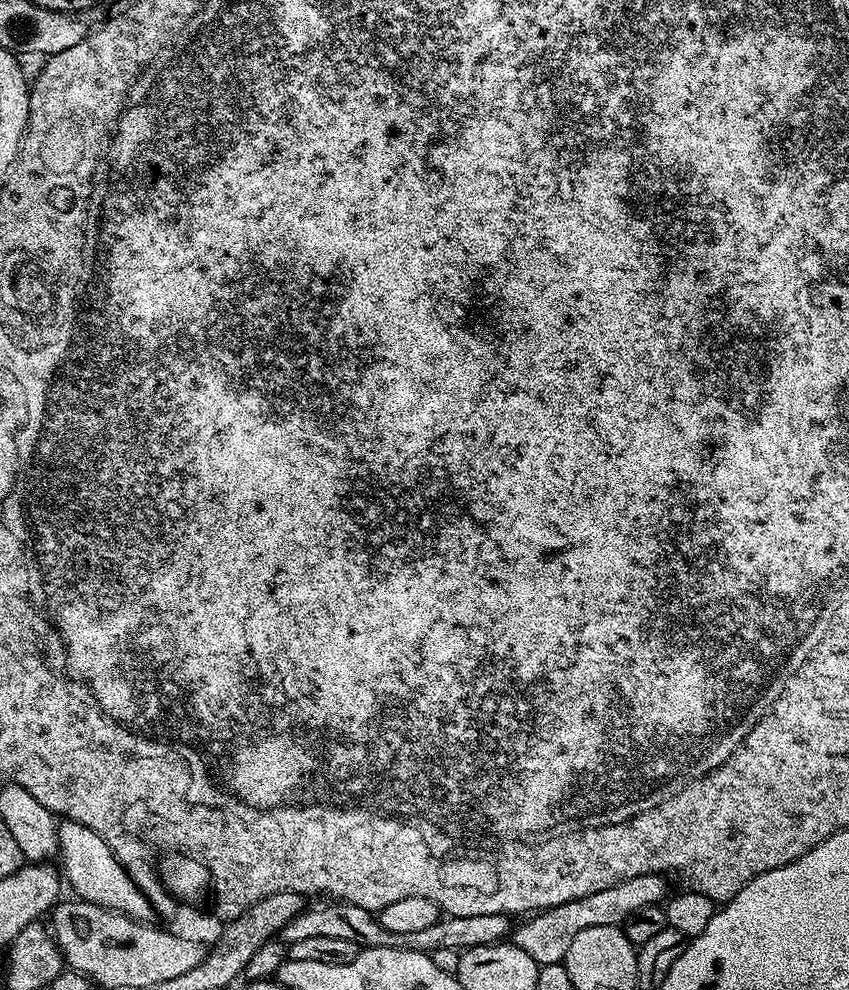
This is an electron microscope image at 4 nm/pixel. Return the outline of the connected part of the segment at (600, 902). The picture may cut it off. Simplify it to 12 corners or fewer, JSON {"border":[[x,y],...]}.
{"border":[[660,874],[521,919],[510,936],[538,965],[559,964],[574,934],[623,925],[669,895]]}

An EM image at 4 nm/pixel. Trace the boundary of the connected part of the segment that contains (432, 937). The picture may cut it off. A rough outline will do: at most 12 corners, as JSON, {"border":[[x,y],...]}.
{"border":[[345,900],[305,907],[284,924],[285,945],[346,938],[361,950],[430,954],[499,944],[514,928],[502,914],[445,915],[390,934]]}

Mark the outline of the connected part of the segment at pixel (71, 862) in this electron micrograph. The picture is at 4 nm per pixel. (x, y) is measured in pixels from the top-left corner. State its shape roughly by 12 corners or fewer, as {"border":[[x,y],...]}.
{"border":[[61,819],[58,860],[79,899],[153,919],[97,832]]}

